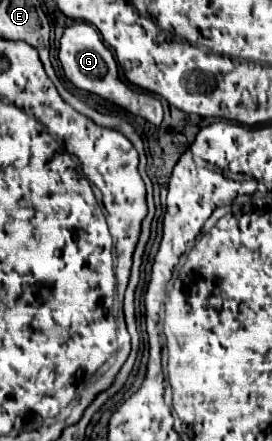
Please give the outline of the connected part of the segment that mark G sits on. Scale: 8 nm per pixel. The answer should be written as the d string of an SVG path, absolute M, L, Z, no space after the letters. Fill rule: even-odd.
M73 23L69 27L65 27L63 37L59 41L59 61L63 65L63 71L67 75L67 79L79 87L85 89L89 93L95 93L123 109L127 109L133 115L139 115L143 119L147 119L153 125L161 125L163 121L163 105L157 97L147 95L147 93L137 93L131 87L127 87L119 75L117 75L117 65L113 59L113 53L105 47L105 43L101 41L99 33L87 25L87 23Z

